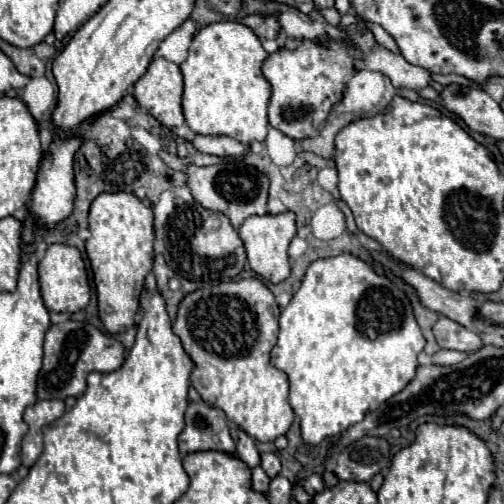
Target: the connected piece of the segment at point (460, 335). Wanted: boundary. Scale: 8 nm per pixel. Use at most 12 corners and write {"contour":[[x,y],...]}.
{"contour":[[448,317],[436,321],[442,349],[472,353],[482,347],[478,333]]}

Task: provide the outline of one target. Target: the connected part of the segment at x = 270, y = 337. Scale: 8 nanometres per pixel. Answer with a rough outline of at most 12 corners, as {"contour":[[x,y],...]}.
{"contour":[[258,279],[188,293],[174,333],[202,401],[262,443],[294,421]]}

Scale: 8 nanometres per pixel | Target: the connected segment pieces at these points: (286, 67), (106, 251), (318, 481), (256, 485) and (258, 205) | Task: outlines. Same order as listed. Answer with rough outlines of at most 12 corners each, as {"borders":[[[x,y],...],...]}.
{"borders":[[[344,41],[264,61],[270,125],[314,135],[356,73]],[[98,195],[86,253],[108,333],[136,321],[152,271],[154,213]],[[310,475],[304,481],[308,495],[324,491],[324,481],[320,475]],[[262,467],[252,469],[252,489],[268,495],[270,477]],[[240,159],[188,167],[192,197],[234,229],[266,215],[268,177]]]}

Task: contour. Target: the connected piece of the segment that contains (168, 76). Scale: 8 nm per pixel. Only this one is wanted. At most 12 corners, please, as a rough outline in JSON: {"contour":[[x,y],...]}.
{"contour":[[156,59],[134,83],[138,107],[184,125],[180,67]]}

